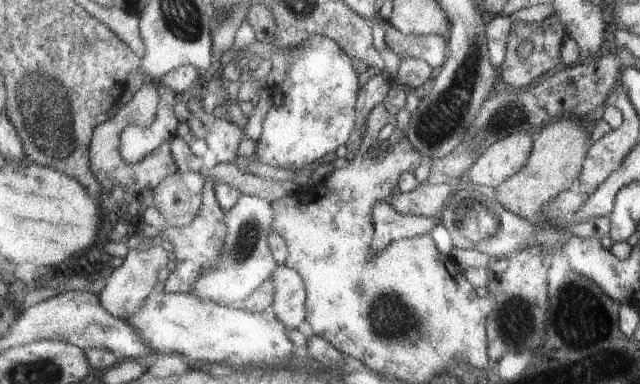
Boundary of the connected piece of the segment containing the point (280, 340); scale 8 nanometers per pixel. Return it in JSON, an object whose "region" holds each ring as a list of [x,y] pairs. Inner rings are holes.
{"region":[[[157,289],[147,302],[128,318],[144,337],[149,348],[159,352],[187,355],[193,364],[203,362],[229,362],[233,366],[281,366],[281,358],[289,360],[293,354],[287,328],[273,312],[246,311],[238,306],[220,305],[197,298],[191,293],[167,293]]]}

